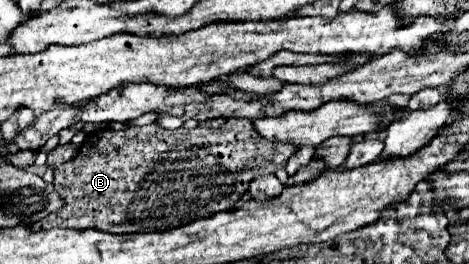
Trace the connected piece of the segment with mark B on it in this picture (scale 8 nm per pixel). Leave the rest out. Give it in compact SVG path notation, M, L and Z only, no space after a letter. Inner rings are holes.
M229 118L221 128L203 128L203 126L195 126L191 130L185 128L177 128L177 130L167 130L163 126L159 126L157 122L147 124L147 126L131 126L127 130L111 130L111 128L101 128L93 134L87 134L85 142L81 144L77 156L61 166L55 168L55 178L53 178L53 186L55 192L63 198L63 208L57 210L55 214L51 214L53 218L53 226L61 226L61 228L97 228L101 232L115 232L115 234L123 234L123 232L163 232L163 230L171 230L177 228L181 224L193 222L197 218L203 216L211 216L219 210L233 210L235 202L247 192L247 184L249 180L261 176L261 174L273 174L279 168L283 168L289 160L289 156L295 152L297 148L293 144L275 144L269 140L263 140L263 136L259 136L259 132L255 132L253 122L247 118Z

